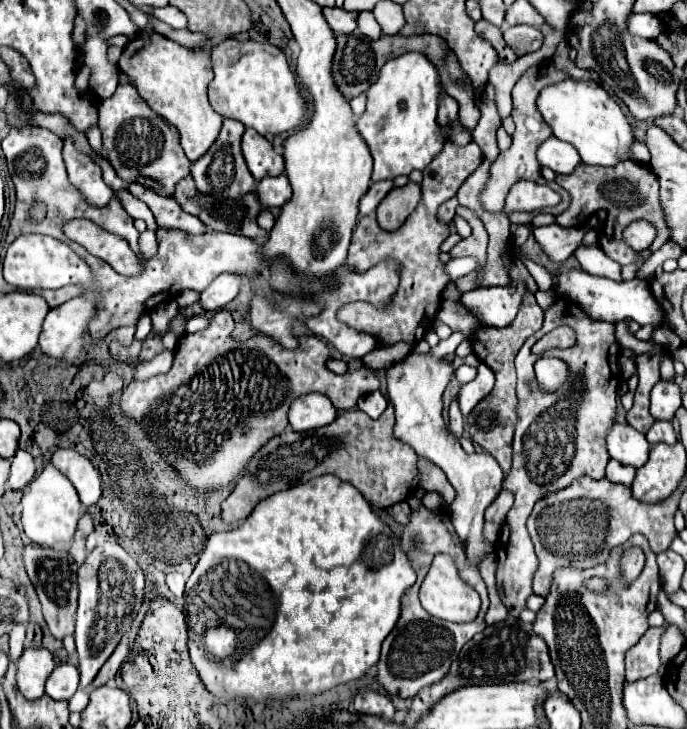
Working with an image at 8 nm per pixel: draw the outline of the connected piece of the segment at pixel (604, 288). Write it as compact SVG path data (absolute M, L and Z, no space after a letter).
M569 270L569 272L559 272L559 284L557 284L557 294L559 296L569 296L571 300L579 302L581 308L593 318L593 320L605 320L605 322L621 322L623 318L631 318L641 326L653 326L653 328L665 328L665 314L661 306L657 304L655 296L649 290L649 284L641 278L633 278L629 282L617 282L609 278L597 278L589 276L583 270Z

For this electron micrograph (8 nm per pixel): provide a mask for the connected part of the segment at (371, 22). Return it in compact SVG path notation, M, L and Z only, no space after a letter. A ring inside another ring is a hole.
M361 12L361 14L359 14L357 24L359 24L361 34L369 36L371 40L377 40L377 38L381 36L381 26L377 24L377 20L375 20L373 12Z

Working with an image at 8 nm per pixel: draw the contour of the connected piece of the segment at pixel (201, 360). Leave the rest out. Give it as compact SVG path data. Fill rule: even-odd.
M215 312L205 330L185 334L181 338L181 342L177 344L175 362L167 374L157 374L149 380L133 380L123 390L121 398L123 410L145 426L149 436L167 450L167 456L173 462L177 462L175 468L183 476L183 480L197 490L221 488L235 480L245 464L251 460L251 456L269 438L281 434L287 428L287 412L295 398L309 392L319 392L325 394L337 410L351 410L357 406L357 400L363 394L379 390L377 376L367 368L345 372L341 376L327 370L325 344L315 336L301 336L297 350L285 350L265 336L253 336L247 342L233 342L231 332L234 327L231 312ZM157 406L165 406L165 416L149 416L157 410Z

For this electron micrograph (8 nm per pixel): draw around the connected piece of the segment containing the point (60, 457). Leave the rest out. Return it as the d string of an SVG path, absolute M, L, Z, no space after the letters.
M59 448L51 456L51 464L71 480L85 508L99 502L101 474L85 456L73 448Z

